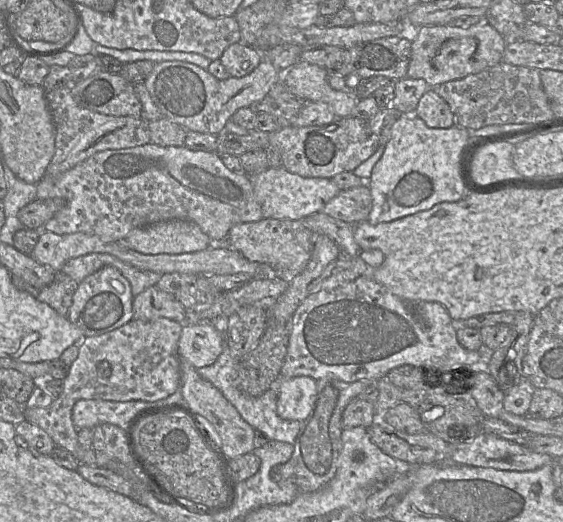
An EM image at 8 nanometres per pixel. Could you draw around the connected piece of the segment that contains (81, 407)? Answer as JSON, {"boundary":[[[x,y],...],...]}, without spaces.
{"boundary":[[[180,388],[169,397],[154,402],[81,399],[73,406],[72,421],[77,430],[93,429],[97,425],[105,423],[124,429],[132,417],[141,409],[164,404],[185,405]]]}

